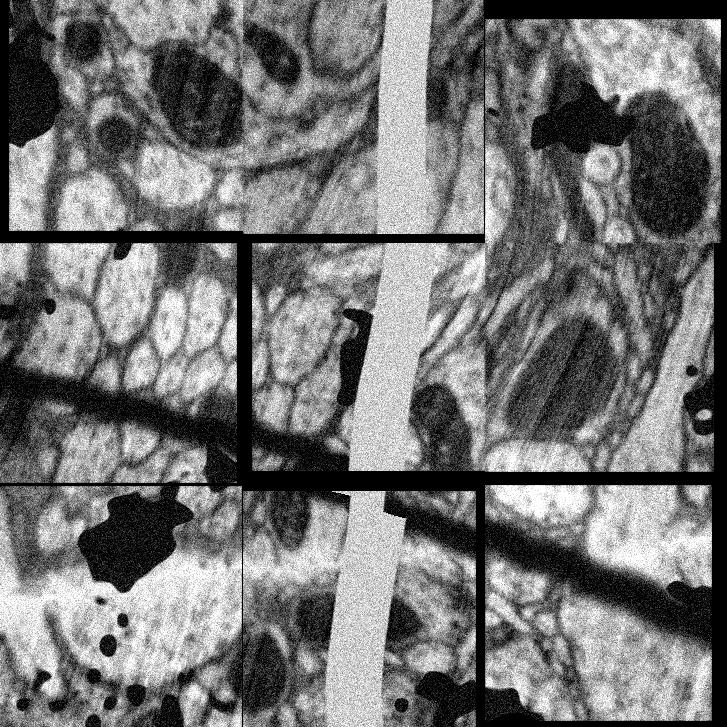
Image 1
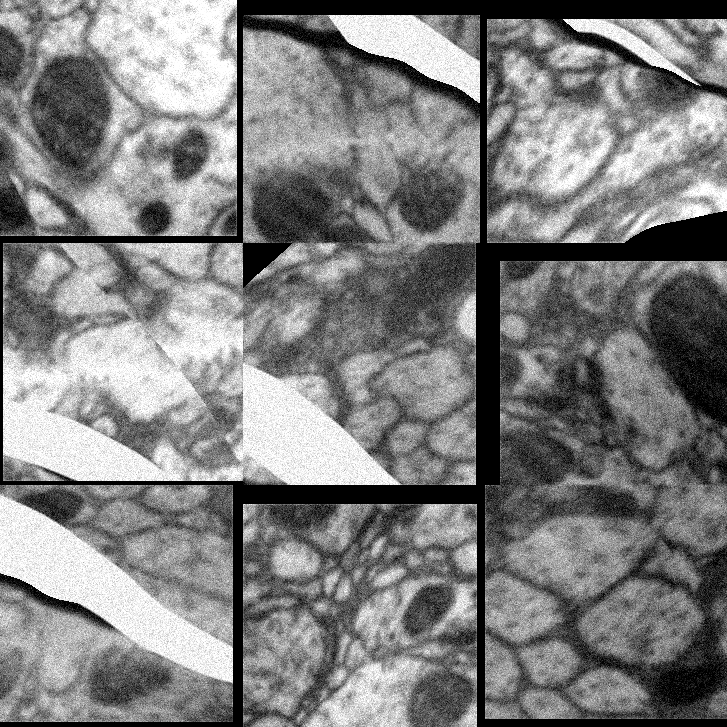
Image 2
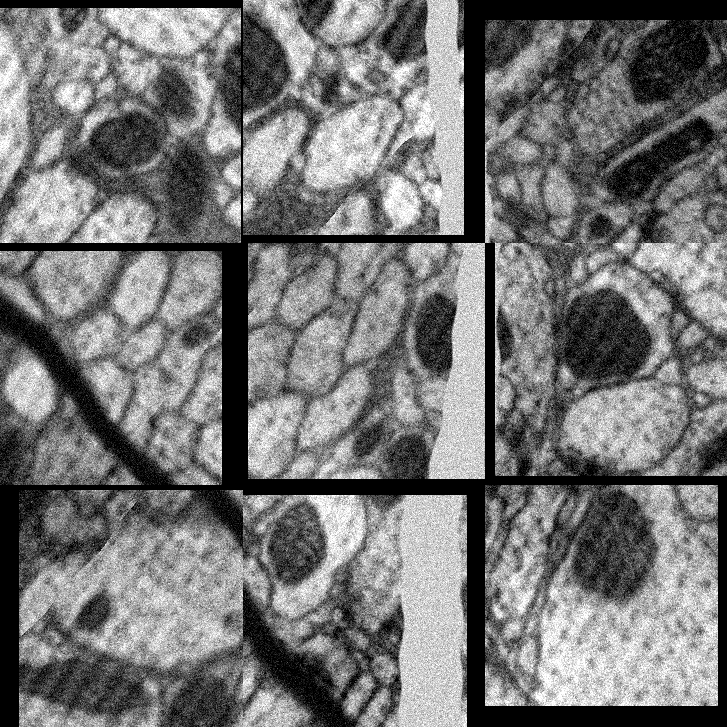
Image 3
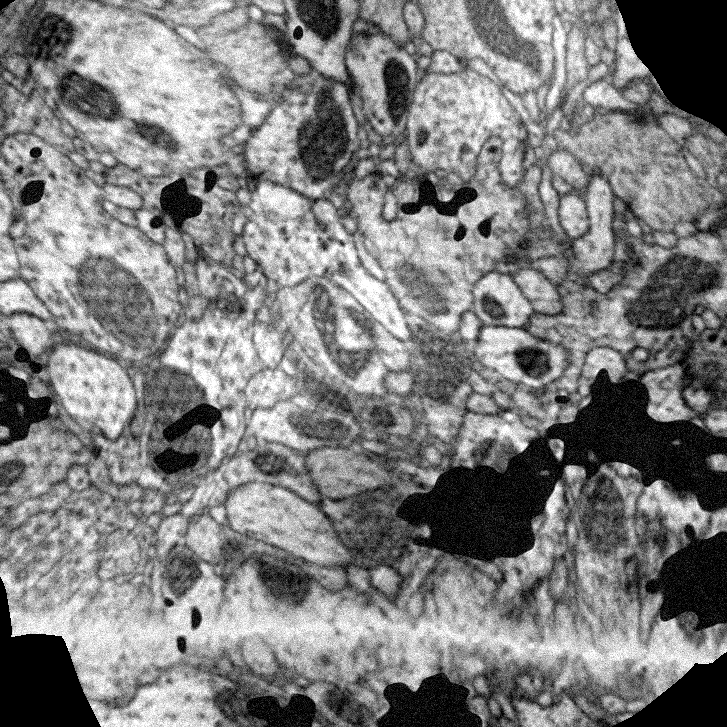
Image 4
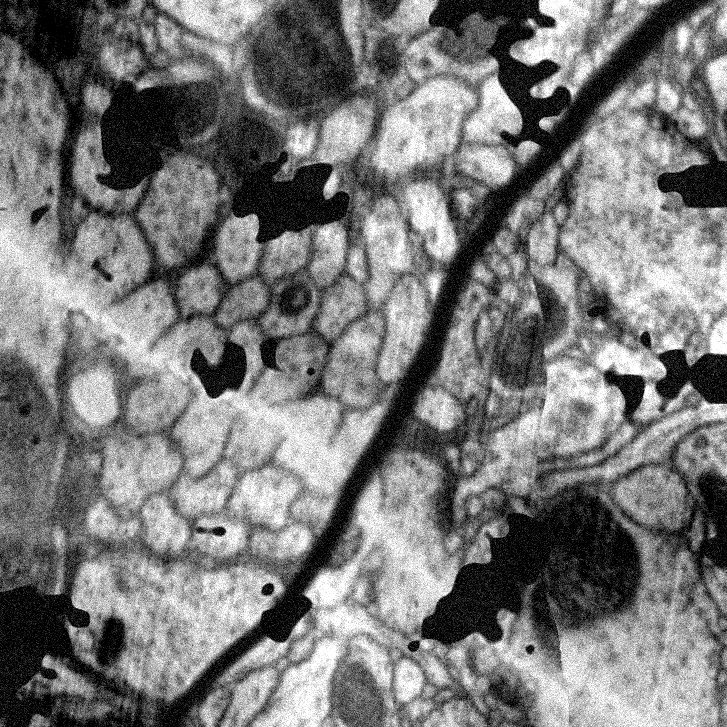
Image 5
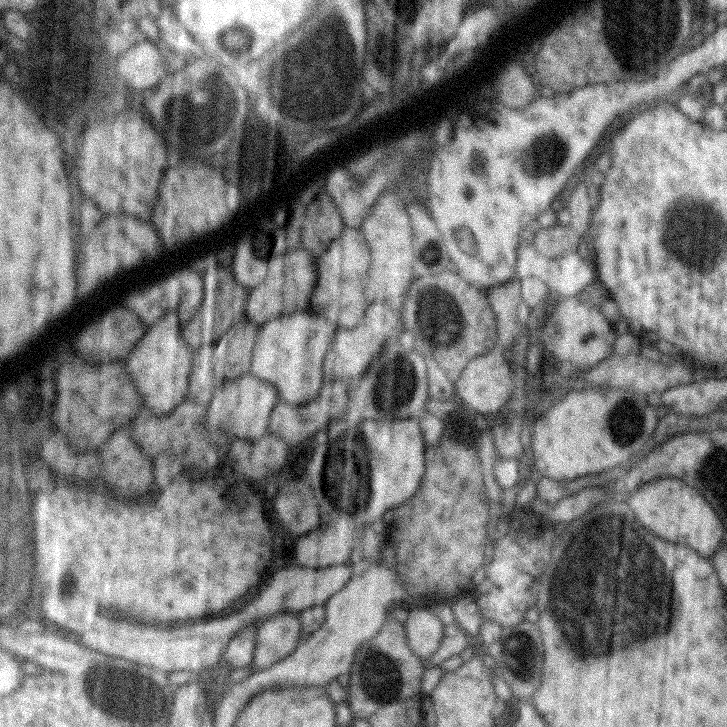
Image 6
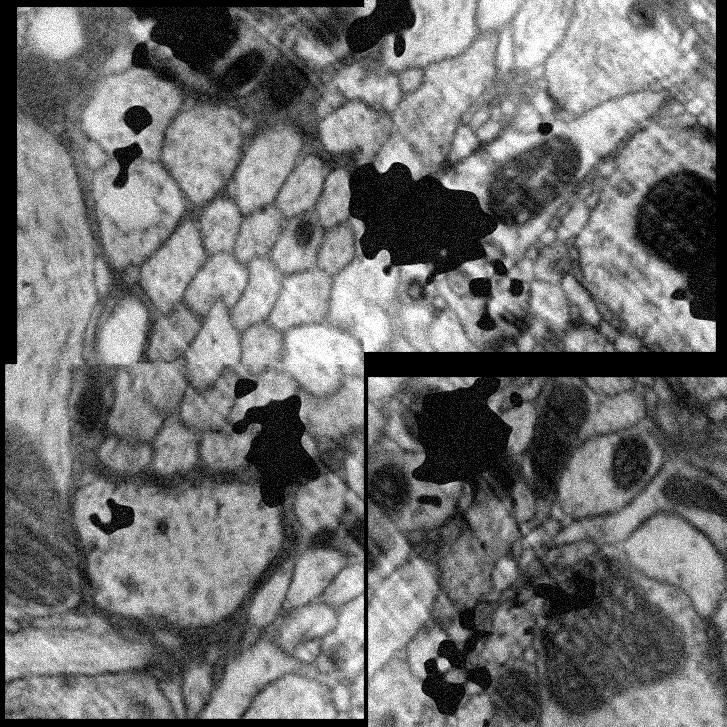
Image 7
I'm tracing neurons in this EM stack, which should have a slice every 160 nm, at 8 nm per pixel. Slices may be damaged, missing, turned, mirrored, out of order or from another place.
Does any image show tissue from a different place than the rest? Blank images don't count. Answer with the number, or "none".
4

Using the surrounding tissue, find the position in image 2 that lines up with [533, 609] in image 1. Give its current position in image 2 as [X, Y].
[356, 644]

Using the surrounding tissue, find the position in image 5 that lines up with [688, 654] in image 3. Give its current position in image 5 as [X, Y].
[663, 659]

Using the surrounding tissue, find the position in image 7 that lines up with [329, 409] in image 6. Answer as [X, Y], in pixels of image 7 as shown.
[357, 424]

